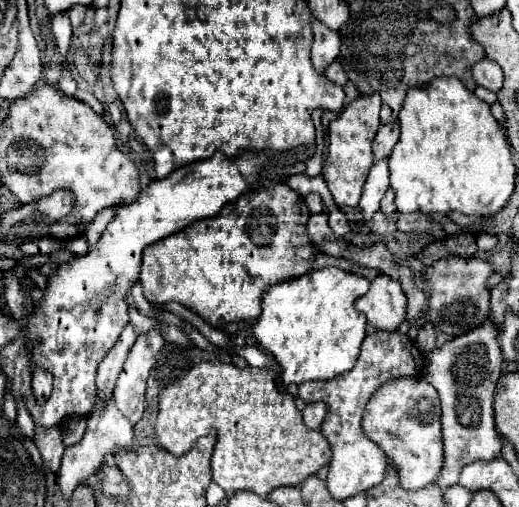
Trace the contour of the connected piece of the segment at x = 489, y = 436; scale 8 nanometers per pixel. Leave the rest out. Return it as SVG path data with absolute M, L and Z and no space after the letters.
M483 322L479 328L445 342L427 354L425 380L437 388L441 400L441 424L445 444L445 466L437 478L439 486L453 486L459 480L463 466L473 460L493 460L501 452L501 438L493 420L495 384L501 376L501 348L493 322Z

